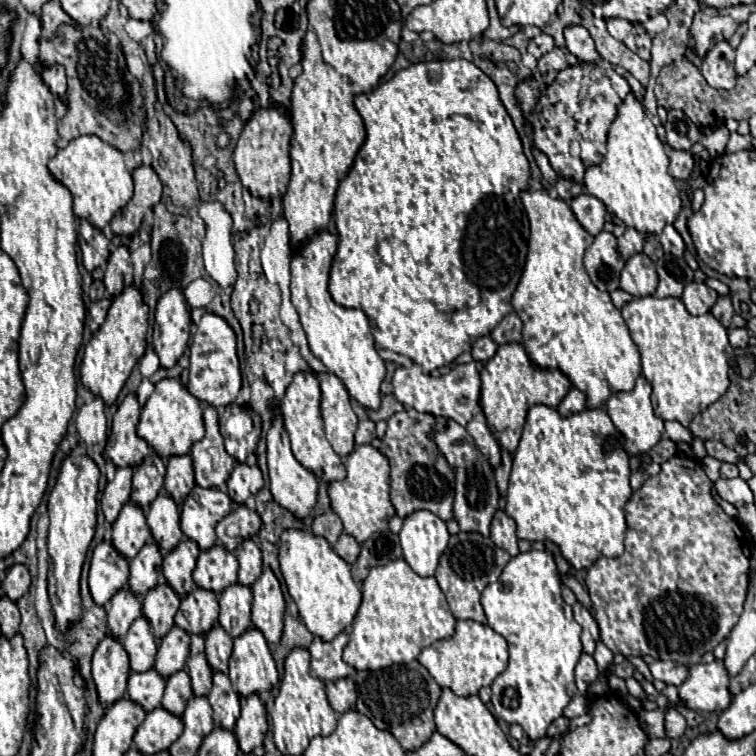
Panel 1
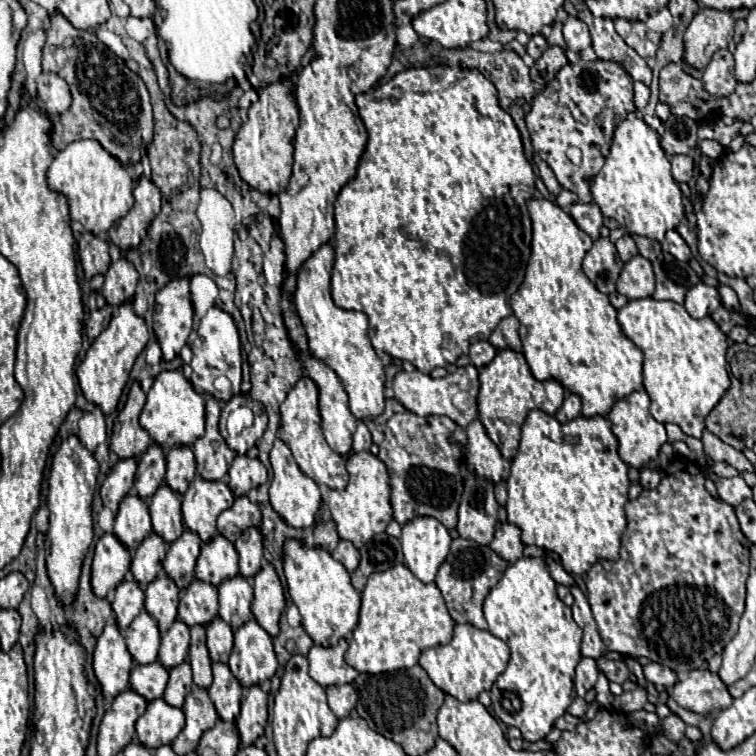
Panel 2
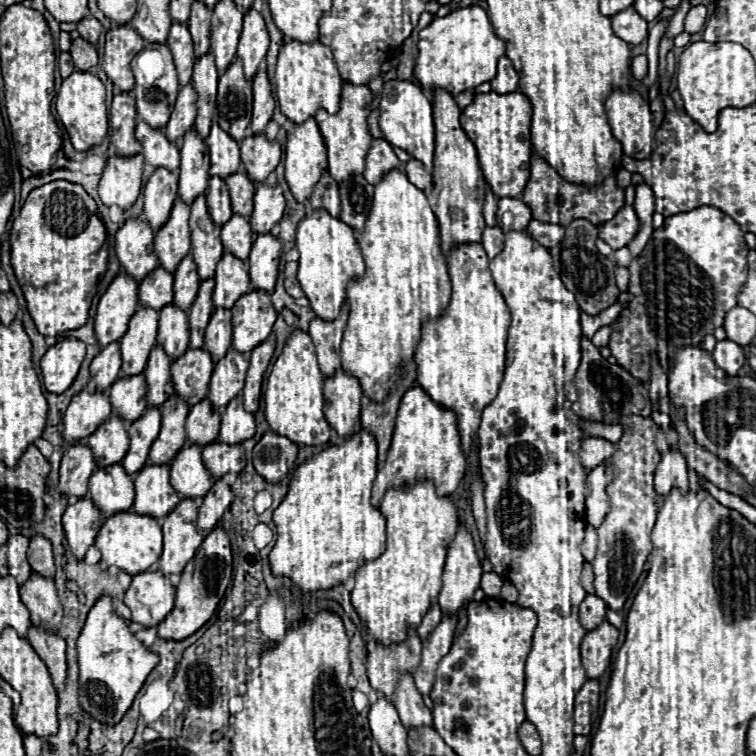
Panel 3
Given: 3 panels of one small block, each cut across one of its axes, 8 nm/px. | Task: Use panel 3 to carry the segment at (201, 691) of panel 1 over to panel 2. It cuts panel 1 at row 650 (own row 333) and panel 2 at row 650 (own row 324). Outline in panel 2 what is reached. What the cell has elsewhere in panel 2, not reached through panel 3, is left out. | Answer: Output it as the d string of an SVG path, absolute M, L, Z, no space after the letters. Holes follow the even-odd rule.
M192 626L192 644L190 644L190 666L194 684L200 688L210 688L212 684L212 660L206 650L206 628L204 626Z

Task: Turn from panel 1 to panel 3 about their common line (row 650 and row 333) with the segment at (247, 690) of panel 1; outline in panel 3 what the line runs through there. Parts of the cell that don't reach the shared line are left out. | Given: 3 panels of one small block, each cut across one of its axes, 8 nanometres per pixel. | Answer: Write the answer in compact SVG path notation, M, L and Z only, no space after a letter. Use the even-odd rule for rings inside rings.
M252 290L238 298L232 306L232 348L240 354L252 352L270 336L276 316L268 292Z

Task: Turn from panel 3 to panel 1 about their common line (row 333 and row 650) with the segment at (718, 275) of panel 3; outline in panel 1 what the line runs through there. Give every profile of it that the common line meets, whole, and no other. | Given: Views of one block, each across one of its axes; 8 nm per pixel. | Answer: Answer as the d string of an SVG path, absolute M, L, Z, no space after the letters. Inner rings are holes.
M674 456L662 464L662 470L658 476L648 478L642 484L642 488L638 492L634 492L632 498L626 502L628 530L626 530L626 540L624 540L624 554L618 558L604 558L604 556L598 558L586 574L586 586L588 586L588 594L592 600L594 612L596 612L596 622L600 626L600 638L612 652L620 652L624 656L652 656L656 660L672 660L676 664L692 668L694 664L700 664L704 654L714 652L714 648L720 642L724 642L730 636L732 628L736 626L736 622L742 614L742 604L746 600L746 588L748 588L750 558L742 550L742 546L748 544L748 538L742 532L740 524L734 518L730 518L722 510L722 506L718 506L714 502L714 498L710 496L710 486L712 486L712 482L704 474L704 468L700 462L696 462L688 456Z

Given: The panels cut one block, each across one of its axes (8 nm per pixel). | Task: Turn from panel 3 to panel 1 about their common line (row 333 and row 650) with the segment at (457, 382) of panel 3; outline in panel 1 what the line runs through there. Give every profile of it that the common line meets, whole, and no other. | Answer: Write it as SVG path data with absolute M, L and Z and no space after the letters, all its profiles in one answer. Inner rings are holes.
M474 620L456 622L456 634L424 648L418 662L432 674L440 688L450 688L456 696L476 696L482 686L490 686L494 678L508 666L508 644L490 626Z

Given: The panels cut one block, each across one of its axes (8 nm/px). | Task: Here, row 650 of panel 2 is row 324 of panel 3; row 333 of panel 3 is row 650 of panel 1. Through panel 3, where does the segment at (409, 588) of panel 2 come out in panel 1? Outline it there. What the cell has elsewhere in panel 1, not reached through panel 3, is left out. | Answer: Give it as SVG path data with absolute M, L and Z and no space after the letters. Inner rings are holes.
M394 560L394 564L384 564L382 568L372 568L362 584L362 604L352 624L350 642L344 648L346 664L356 670L382 670L394 664L408 664L418 658L420 650L432 646L438 640L446 640L454 634L456 618L452 616L436 578L420 578L404 560Z

